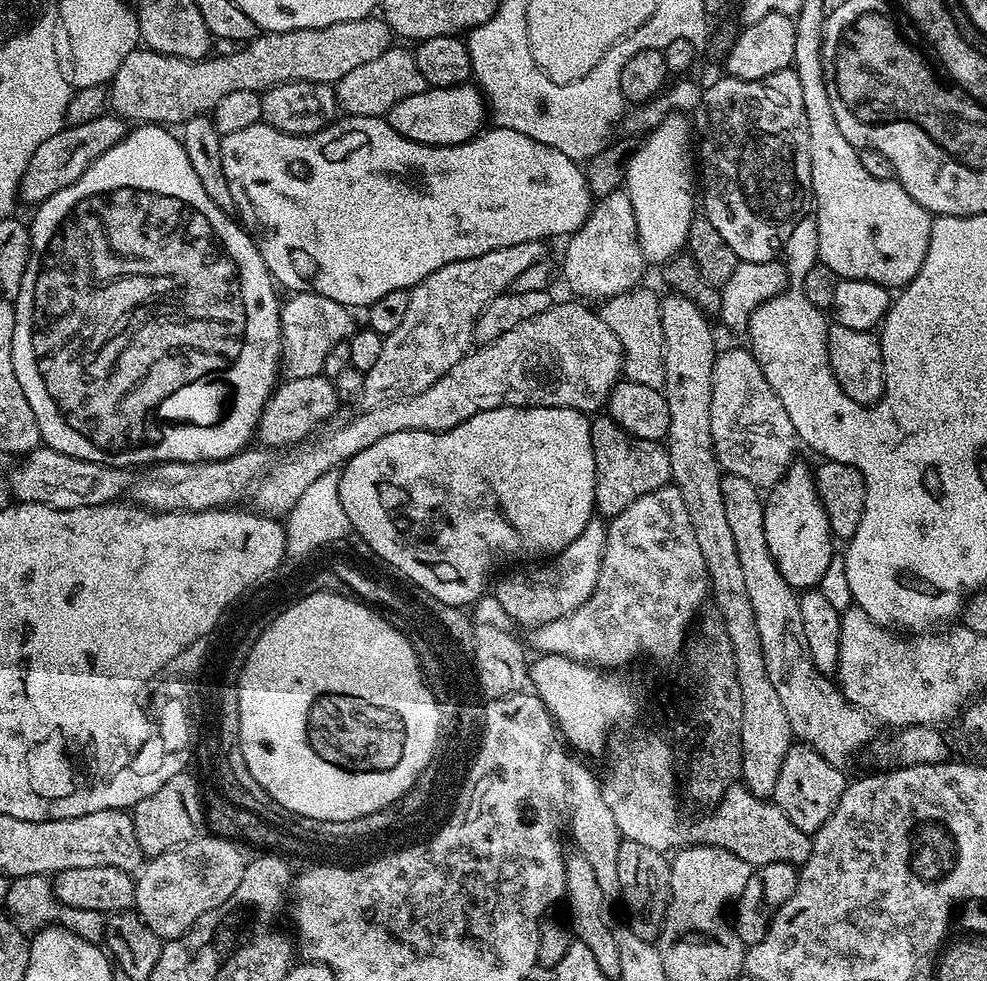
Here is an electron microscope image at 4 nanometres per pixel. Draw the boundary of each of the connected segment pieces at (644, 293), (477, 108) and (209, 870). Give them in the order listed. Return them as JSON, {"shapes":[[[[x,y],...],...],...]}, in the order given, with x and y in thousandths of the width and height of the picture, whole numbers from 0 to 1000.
{"shapes":[[[[645,292],[637,299],[619,302],[608,314],[611,326],[622,337],[630,360],[633,384],[660,397],[671,398],[674,389],[673,346],[671,345],[670,312],[668,301]]],[[[481,85],[465,86],[455,90],[434,90],[428,96],[415,96],[415,100],[407,100],[391,119],[393,126],[407,141],[415,141],[415,145],[435,147],[436,149],[458,150],[459,147],[470,147],[485,139],[491,129],[492,99]]],[[[203,850],[190,860],[173,864],[171,869],[166,869],[163,873],[153,874],[149,878],[150,882],[147,883],[146,890],[144,890],[144,885],[141,892],[137,894],[137,930],[142,933],[144,940],[148,940],[148,944],[152,944],[152,948],[156,948],[156,952],[162,954],[163,959],[179,958],[184,951],[194,948],[197,940],[201,940],[201,936],[205,936],[205,932],[209,932],[219,923],[229,919],[229,915],[233,915],[233,911],[237,911],[237,907],[241,907],[247,894],[249,880],[249,873],[242,867],[246,869],[234,856],[227,856],[224,852],[214,850]]]]}

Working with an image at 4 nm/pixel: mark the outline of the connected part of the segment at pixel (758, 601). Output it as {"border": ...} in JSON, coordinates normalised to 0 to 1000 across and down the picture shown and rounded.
{"border":[[[735,484],[730,488],[730,493],[732,512],[736,516],[736,529],[738,529],[741,543],[744,544],[744,557],[748,557],[748,573],[752,573],[752,586],[756,589],[756,602],[760,606],[760,618],[764,618],[764,634],[768,638],[768,650],[776,675],[776,687],[780,687],[780,695],[788,706],[788,716],[792,716],[792,724],[796,724],[796,736],[800,736],[802,749],[812,759],[824,762],[843,779],[854,780],[854,775],[862,767],[869,766],[882,752],[883,742],[886,743],[884,735],[874,726],[863,721],[851,706],[850,700],[838,688],[828,685],[825,679],[817,654],[817,646],[813,646],[811,613],[807,604],[796,593],[796,589],[792,589],[780,565],[780,557],[776,557],[774,510],[771,498],[756,491],[756,487],[751,485]]]}

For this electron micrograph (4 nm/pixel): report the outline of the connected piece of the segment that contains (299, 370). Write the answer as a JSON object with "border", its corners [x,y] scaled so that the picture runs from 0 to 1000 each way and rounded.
{"border":[[[297,298],[284,312],[284,369],[291,386],[318,385],[327,380],[330,361],[338,353],[348,351],[362,337],[363,330],[357,327],[358,319],[338,304],[326,304],[317,298]]]}

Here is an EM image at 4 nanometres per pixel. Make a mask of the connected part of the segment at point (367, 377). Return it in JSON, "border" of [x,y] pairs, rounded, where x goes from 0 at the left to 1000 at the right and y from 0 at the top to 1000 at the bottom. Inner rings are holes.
{"border":[[[549,245],[525,247],[523,251],[496,255],[496,259],[484,259],[484,263],[456,267],[424,287],[413,298],[415,312],[403,336],[389,344],[383,370],[369,380],[364,415],[382,416],[440,393],[440,389],[444,389],[444,385],[448,385],[448,381],[452,381],[452,377],[462,372],[479,354],[482,326],[488,316],[503,302],[516,297],[525,279],[552,264],[551,252],[553,249]]]}

